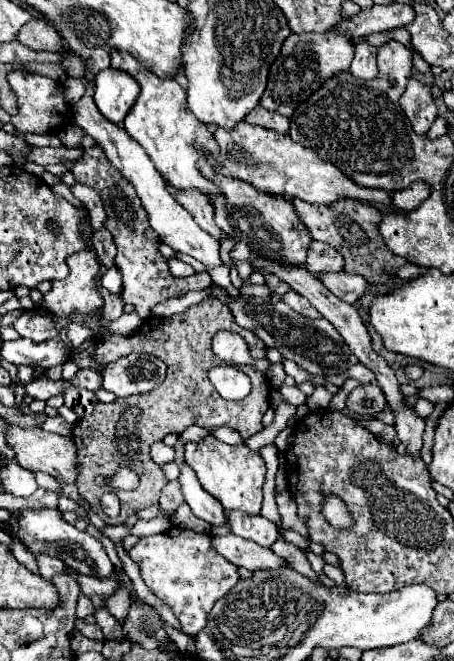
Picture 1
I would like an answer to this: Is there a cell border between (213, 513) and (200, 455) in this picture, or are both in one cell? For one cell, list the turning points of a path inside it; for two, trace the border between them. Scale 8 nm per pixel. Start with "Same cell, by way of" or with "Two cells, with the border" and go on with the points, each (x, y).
Two cells, with the border (185, 463), (192, 468), (192, 471), (195, 471), (203, 490), (206, 490), (213, 498), (216, 498), (223, 505), (227, 514)

